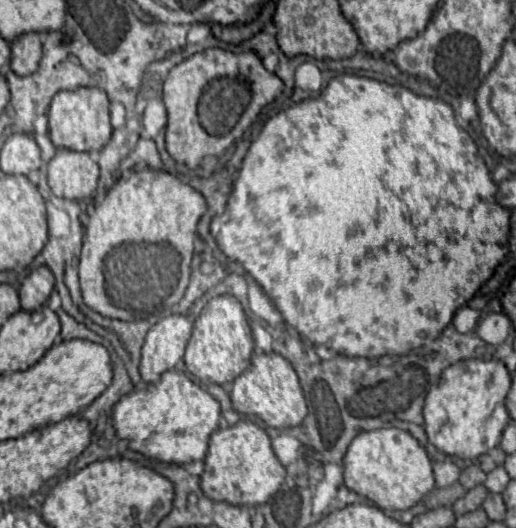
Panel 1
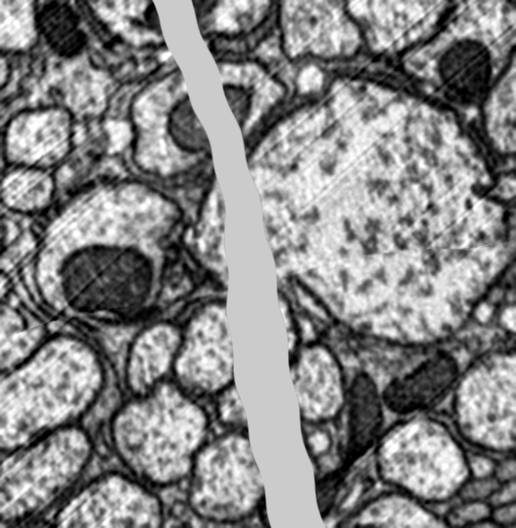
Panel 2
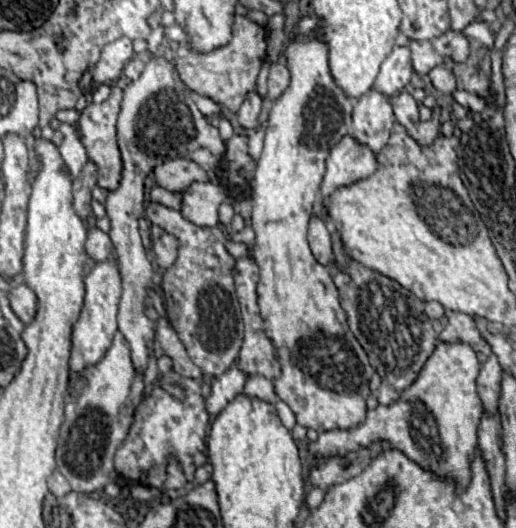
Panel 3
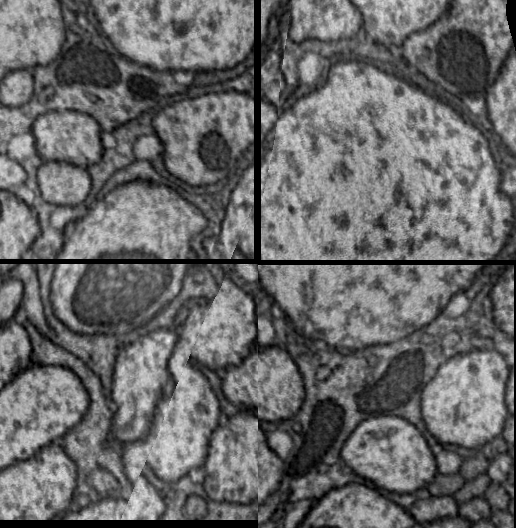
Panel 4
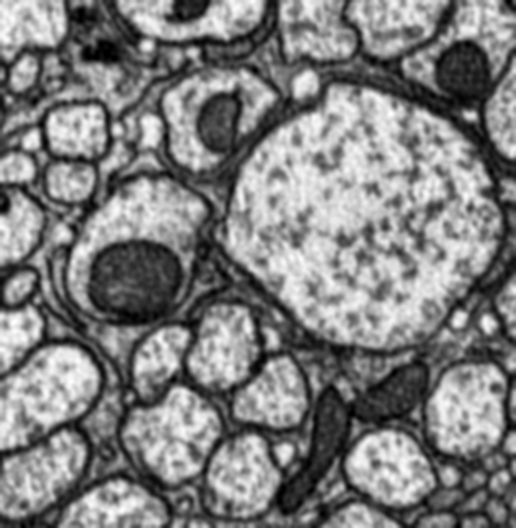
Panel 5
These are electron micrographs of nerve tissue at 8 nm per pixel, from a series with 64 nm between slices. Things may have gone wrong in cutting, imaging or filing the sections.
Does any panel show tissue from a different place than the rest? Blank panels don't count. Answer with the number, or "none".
3

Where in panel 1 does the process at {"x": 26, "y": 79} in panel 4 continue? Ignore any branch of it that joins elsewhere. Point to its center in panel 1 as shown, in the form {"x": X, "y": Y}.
{"x": 27, "y": 52}

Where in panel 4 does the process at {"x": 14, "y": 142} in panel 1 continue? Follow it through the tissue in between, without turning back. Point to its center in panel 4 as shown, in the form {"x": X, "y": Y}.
{"x": 4, "y": 175}

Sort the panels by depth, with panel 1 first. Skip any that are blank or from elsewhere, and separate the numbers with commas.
1, 2, 5, 4

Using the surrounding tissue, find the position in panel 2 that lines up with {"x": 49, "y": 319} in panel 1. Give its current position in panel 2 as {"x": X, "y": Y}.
{"x": 11, "y": 313}

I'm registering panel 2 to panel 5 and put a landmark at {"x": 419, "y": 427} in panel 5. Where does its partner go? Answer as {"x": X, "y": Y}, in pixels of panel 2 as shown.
{"x": 450, "y": 420}

